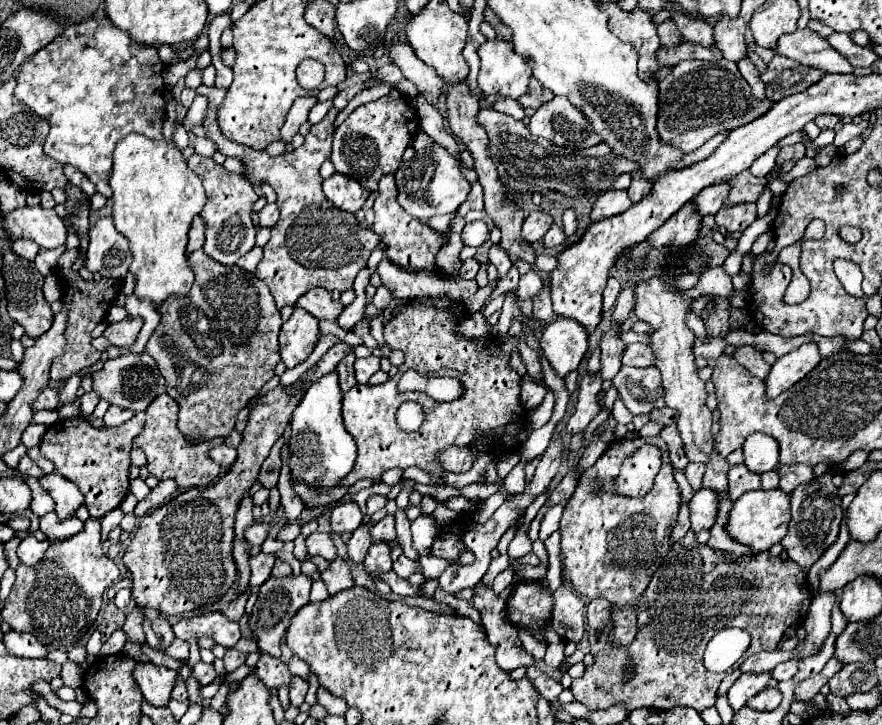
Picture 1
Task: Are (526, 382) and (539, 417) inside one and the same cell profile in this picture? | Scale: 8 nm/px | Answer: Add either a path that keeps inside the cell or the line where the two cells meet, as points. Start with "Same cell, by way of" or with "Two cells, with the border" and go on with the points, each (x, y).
Two cells, with the border (527, 411), (536, 410), (542, 404), (548, 390)

